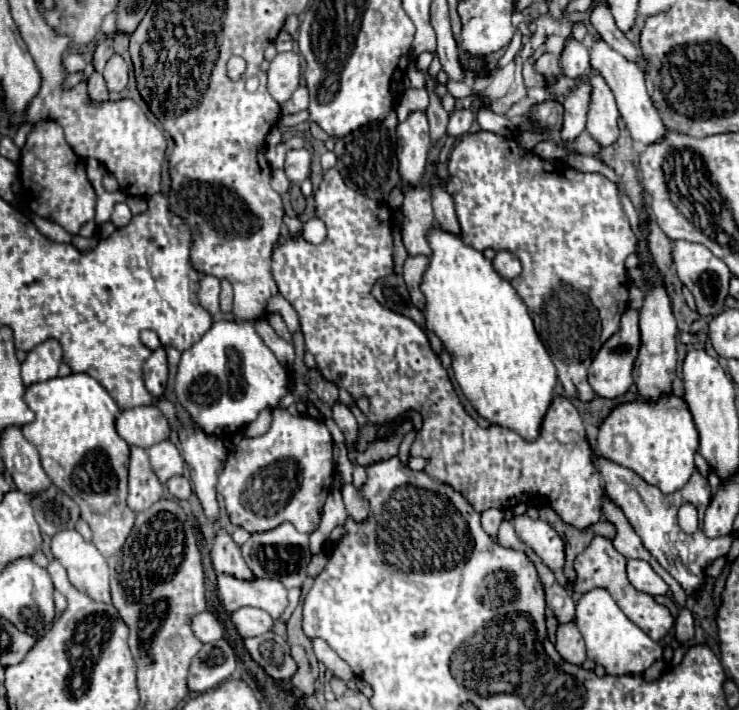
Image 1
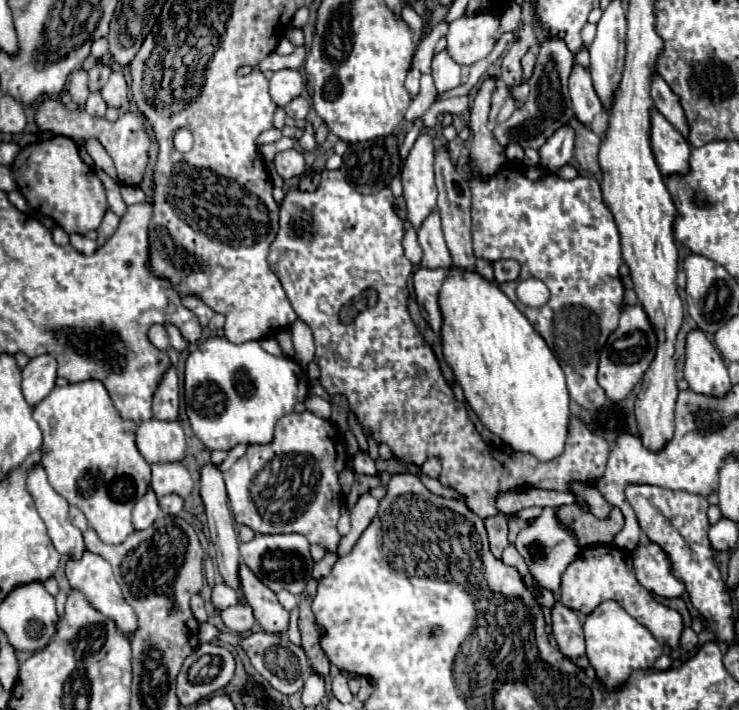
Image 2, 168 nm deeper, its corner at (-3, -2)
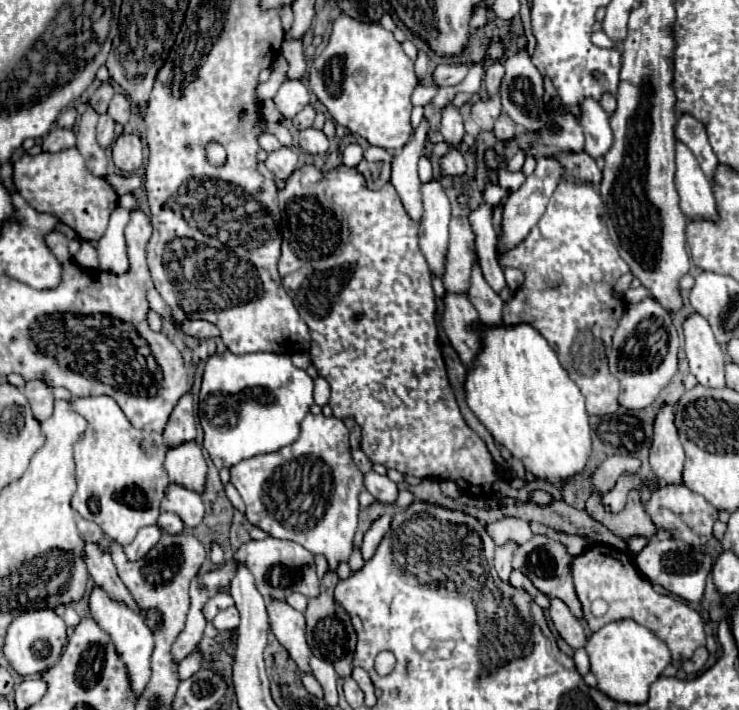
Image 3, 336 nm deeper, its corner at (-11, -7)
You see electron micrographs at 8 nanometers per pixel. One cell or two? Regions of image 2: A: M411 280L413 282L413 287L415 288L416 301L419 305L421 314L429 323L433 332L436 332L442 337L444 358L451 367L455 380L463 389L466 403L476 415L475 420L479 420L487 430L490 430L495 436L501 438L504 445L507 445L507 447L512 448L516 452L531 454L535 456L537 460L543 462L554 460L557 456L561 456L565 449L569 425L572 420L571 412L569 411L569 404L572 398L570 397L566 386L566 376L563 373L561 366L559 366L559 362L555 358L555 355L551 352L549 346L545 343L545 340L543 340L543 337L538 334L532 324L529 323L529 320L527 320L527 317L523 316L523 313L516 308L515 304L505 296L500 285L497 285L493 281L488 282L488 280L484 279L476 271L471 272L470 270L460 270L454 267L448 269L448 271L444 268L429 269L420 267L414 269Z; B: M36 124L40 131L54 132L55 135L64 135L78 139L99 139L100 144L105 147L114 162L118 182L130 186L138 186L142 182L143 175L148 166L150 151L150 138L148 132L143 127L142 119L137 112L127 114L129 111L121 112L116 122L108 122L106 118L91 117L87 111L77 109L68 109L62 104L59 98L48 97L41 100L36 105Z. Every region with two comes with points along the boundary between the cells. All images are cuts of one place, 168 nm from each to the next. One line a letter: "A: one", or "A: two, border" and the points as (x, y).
A: two, border (448, 271), (446, 278), (439, 288), (438, 304), (442, 316), (440, 334)
B: one

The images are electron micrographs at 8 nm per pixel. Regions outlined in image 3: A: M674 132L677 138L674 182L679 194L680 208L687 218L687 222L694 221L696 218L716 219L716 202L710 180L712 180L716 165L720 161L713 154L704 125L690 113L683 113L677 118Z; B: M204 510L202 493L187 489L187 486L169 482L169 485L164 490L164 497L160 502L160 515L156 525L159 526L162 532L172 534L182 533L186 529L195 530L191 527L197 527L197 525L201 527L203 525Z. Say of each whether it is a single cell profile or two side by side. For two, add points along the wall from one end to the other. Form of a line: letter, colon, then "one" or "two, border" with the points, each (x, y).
A: two, border (677, 140), (680, 140), (692, 152), (699, 168), (709, 180)
B: two, border (160, 511), (171, 510), (175, 512), (187, 528)

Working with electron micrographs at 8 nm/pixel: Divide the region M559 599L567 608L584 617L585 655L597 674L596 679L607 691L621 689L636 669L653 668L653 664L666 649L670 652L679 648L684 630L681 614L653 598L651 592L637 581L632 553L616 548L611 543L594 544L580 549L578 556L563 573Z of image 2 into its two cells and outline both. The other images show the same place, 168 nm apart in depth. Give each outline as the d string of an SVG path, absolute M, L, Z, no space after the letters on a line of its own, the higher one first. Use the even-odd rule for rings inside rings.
M611 543L594 544L580 549L578 556L563 573L559 599L563 605L583 617L592 614L604 601L614 600L629 616L648 628L655 640L669 652L679 648L684 630L681 614L653 598L651 592L637 581L632 553L616 548Z
M614 600L604 601L592 614L586 615L583 629L586 658L597 674L596 679L610 692L621 689L636 669L653 668L659 656L666 652L666 648L655 640L651 631L629 616Z

